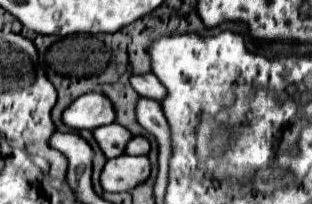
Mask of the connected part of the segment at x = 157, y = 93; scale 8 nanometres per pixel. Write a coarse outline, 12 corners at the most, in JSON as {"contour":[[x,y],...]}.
{"contour":[[153,73],[133,75],[131,85],[141,97],[159,101],[167,89]]}

